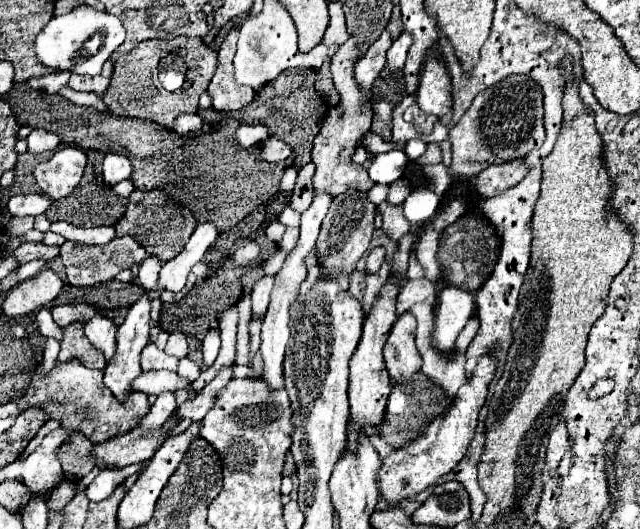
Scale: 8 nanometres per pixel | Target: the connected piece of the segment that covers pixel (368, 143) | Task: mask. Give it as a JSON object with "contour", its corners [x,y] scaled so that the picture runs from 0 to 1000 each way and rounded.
{"contour":[[[578,257],[578,261],[572,261],[569,265],[569,276],[588,295],[588,291],[594,291],[594,287],[609,287],[609,284],[616,284],[616,280],[625,280],[625,284],[631,284],[634,280],[634,268],[600,268],[600,265],[594,265],[594,257]]]}

